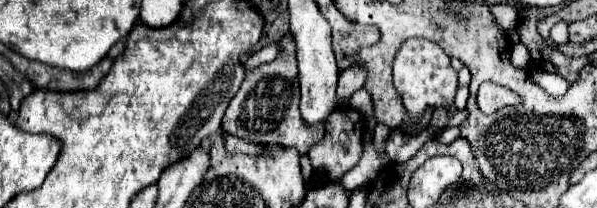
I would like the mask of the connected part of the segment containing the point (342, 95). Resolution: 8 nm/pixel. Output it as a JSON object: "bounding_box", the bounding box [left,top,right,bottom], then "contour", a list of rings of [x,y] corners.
{"bounding_box":[337,66,365,106],"contour":[[[351,66],[341,70],[339,74],[339,86],[337,86],[337,104],[347,106],[349,98],[355,90],[359,90],[365,82],[365,70],[359,66]]]}

